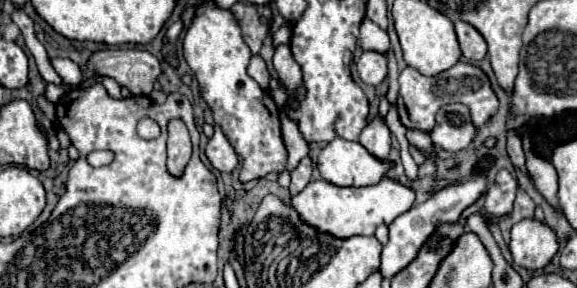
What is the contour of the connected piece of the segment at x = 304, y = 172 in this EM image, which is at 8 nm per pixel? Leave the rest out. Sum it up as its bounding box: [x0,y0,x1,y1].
[289,156,313,194]

